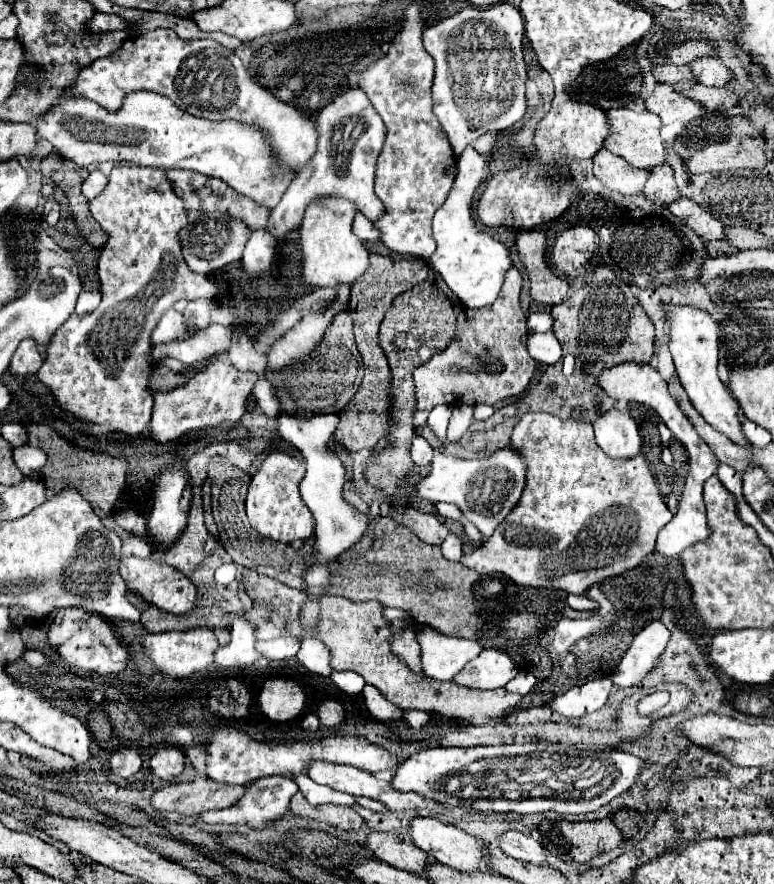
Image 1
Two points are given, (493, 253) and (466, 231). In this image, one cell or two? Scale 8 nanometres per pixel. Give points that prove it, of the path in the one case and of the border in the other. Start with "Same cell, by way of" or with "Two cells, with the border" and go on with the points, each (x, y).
Same cell, by way of (482, 245)

